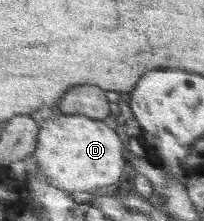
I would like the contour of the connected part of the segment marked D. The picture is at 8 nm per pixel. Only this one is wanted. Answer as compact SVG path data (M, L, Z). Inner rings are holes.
M64 114L64 116L46 115L44 122L40 123L39 144L34 156L37 158L42 169L52 179L52 185L60 187L68 192L92 193L98 188L118 184L124 178L124 170L128 166L127 135L121 129L110 128L106 121L96 119L88 115Z

